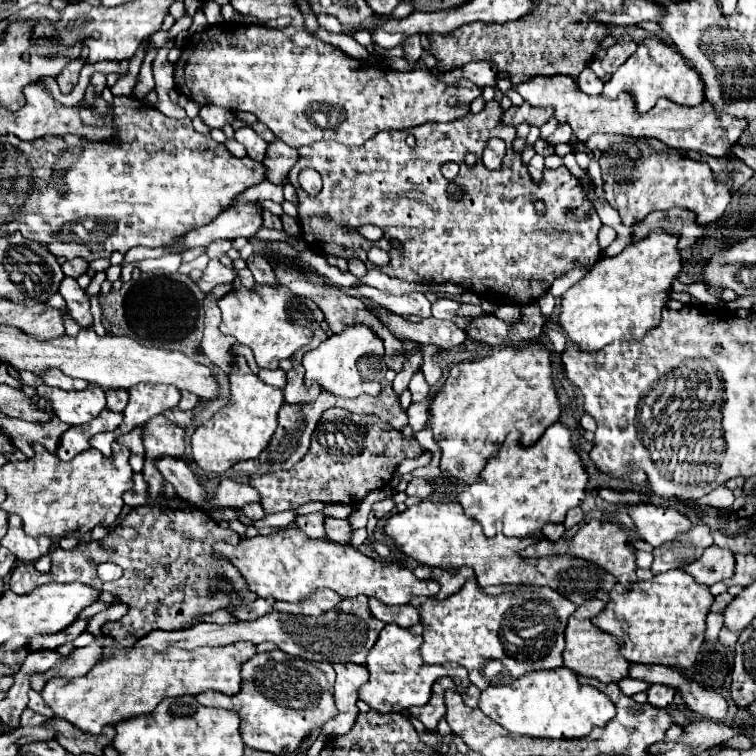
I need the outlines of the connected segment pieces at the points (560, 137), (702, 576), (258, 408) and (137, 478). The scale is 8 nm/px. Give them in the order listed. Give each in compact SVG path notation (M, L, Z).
M558 125L558 129L546 139L550 145L560 145L560 143L568 143L572 139L572 129L568 125Z
M710 545L698 559L682 565L682 569L690 573L698 583L710 587L734 573L734 555L728 549Z
M236 357L232 371L228 373L230 381L230 401L228 409L214 413L214 417L200 425L192 435L192 457L196 465L208 473L224 473L234 463L244 459L256 459L262 449L266 449L272 433L276 431L278 409L284 403L284 395L278 387L266 385L260 381L246 365L244 357Z
M134 473L132 483L134 483L134 487L132 487L128 493L124 493L124 503L130 505L130 507L148 503L148 497L146 497L146 483L144 483L142 475L140 475L140 473Z

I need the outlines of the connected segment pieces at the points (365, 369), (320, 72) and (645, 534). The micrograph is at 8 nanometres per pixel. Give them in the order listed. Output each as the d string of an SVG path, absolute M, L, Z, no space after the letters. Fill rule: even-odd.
M364 325L346 329L340 335L330 335L316 349L304 353L302 365L306 369L306 375L304 375L306 387L318 385L320 391L326 389L328 393L332 391L332 395L346 397L346 399L360 397L360 395L376 397L380 393L380 381L384 379L384 373L386 373L386 365L382 357L384 357L382 340L370 329L364 329Z
M296 17L296 21L284 29L226 23L214 25L204 33L192 35L182 49L182 57L172 67L178 93L186 95L198 105L218 105L230 111L250 111L258 117L258 121L268 125L280 141L290 147L302 147L322 139L332 139L342 145L364 145L378 131L412 129L430 121L450 123L464 117L470 109L468 105L482 93L480 87L466 79L462 79L458 85L444 85L428 69L402 73L394 69L382 71L387 69L383 64L375 64L375 69L364 67L361 61L342 57L340 49L326 45L310 35L304 29L300 17Z
M636 505L630 509L630 517L634 519L640 537L652 547L660 547L694 527L690 517L680 513L676 507L664 509L654 505Z

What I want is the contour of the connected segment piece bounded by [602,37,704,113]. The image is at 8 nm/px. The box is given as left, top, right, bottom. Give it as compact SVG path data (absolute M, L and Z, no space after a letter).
M648 37L642 41L638 51L610 77L610 81L606 81L602 97L618 99L620 93L630 93L634 99L636 111L646 113L662 97L668 101L674 101L676 105L684 105L684 107L694 107L702 103L704 83L700 81L698 73L684 61L684 57L680 57L680 53L664 45L658 37Z

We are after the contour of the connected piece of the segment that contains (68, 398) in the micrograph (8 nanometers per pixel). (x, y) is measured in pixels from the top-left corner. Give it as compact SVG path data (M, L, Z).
M96 385L78 393L68 393L58 387L36 387L36 393L38 397L46 399L54 415L68 425L88 423L106 407L104 391Z

